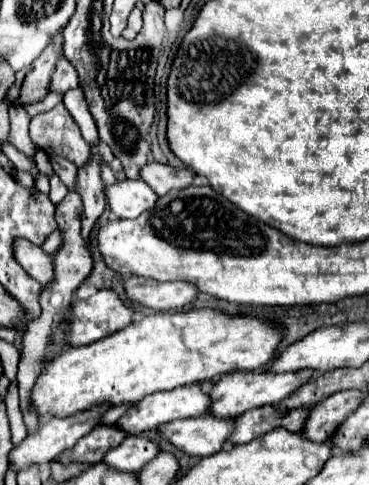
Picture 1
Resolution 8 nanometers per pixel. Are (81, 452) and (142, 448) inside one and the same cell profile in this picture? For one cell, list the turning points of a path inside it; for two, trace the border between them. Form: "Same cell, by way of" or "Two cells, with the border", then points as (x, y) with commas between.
Two cells, with the border (103, 461), (105, 455), (111, 449), (114, 449), (115, 447), (121, 445), (121, 443), (128, 437), (128, 435)

